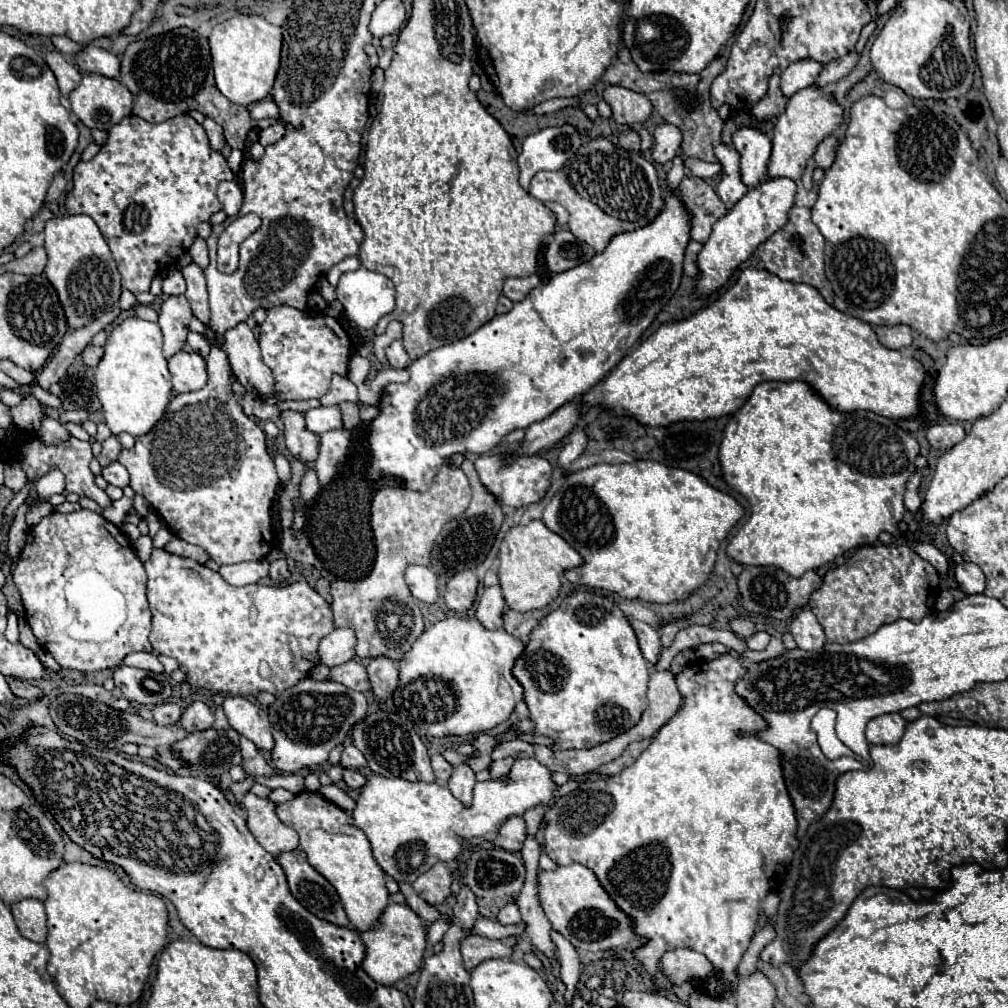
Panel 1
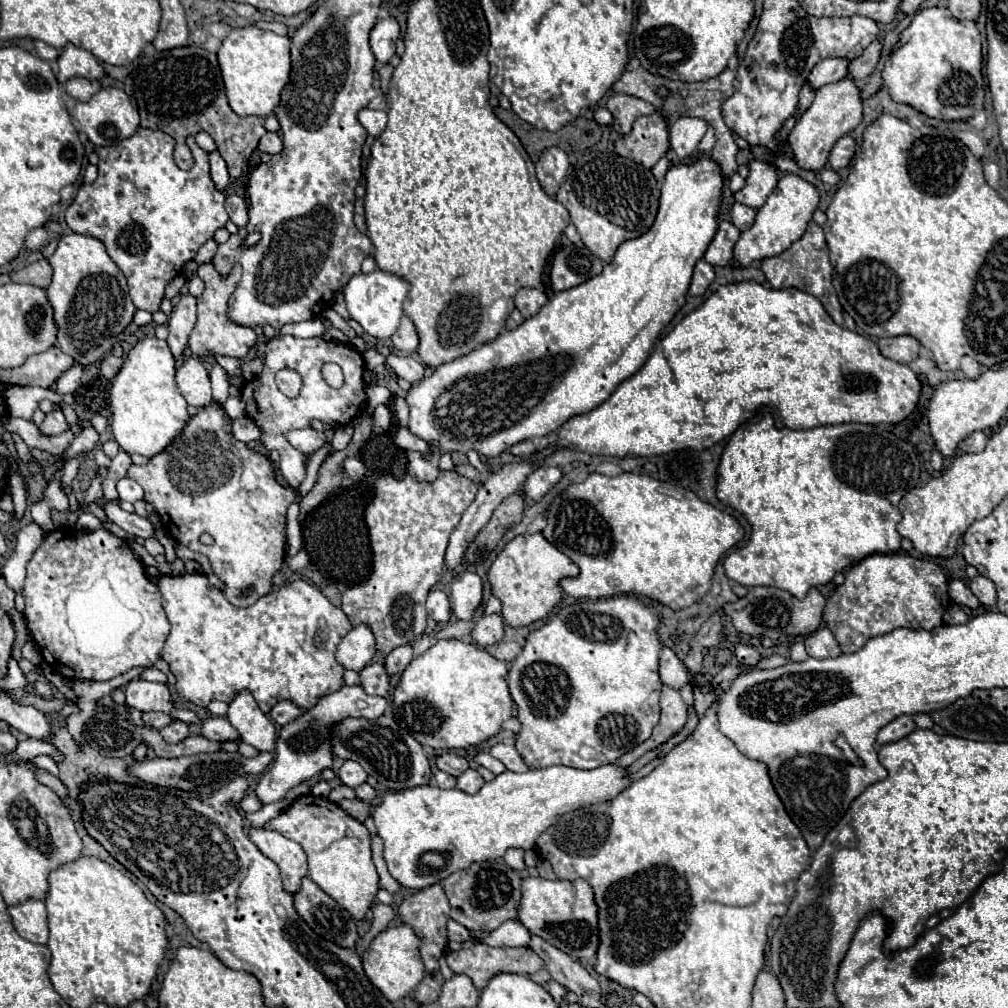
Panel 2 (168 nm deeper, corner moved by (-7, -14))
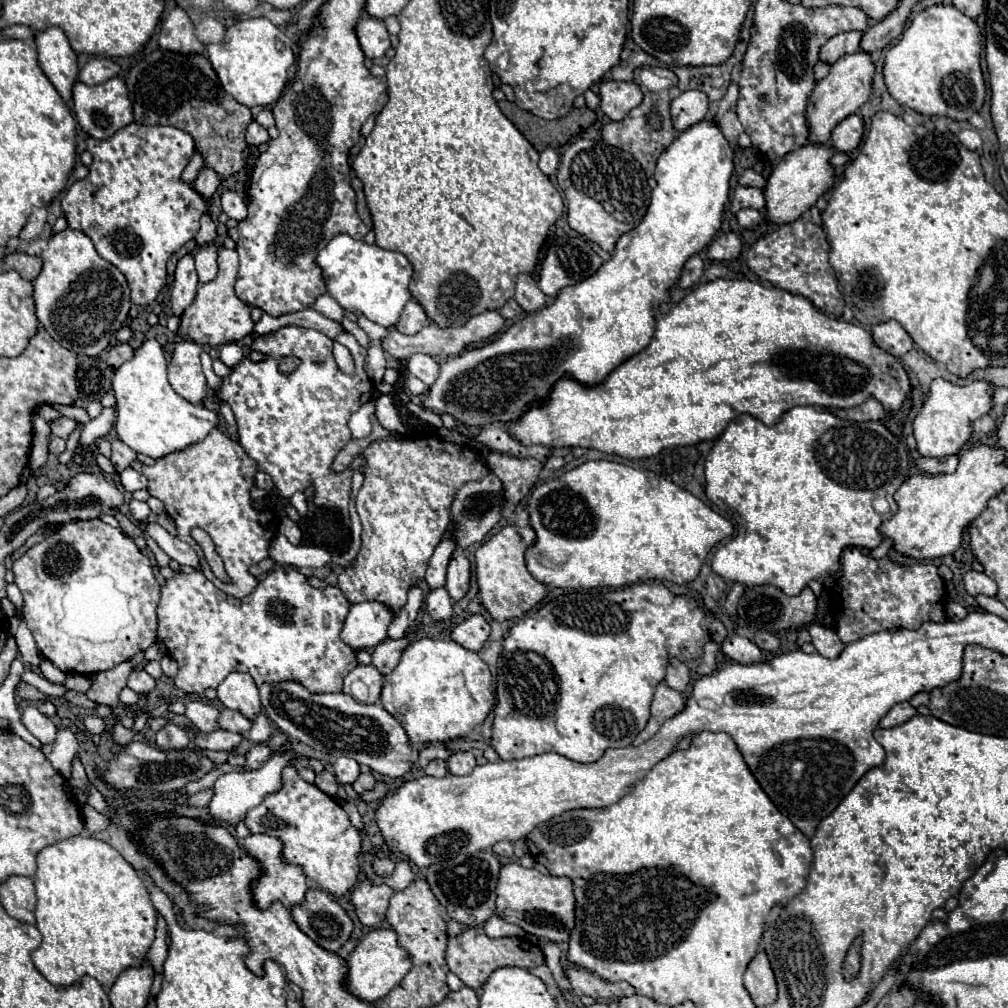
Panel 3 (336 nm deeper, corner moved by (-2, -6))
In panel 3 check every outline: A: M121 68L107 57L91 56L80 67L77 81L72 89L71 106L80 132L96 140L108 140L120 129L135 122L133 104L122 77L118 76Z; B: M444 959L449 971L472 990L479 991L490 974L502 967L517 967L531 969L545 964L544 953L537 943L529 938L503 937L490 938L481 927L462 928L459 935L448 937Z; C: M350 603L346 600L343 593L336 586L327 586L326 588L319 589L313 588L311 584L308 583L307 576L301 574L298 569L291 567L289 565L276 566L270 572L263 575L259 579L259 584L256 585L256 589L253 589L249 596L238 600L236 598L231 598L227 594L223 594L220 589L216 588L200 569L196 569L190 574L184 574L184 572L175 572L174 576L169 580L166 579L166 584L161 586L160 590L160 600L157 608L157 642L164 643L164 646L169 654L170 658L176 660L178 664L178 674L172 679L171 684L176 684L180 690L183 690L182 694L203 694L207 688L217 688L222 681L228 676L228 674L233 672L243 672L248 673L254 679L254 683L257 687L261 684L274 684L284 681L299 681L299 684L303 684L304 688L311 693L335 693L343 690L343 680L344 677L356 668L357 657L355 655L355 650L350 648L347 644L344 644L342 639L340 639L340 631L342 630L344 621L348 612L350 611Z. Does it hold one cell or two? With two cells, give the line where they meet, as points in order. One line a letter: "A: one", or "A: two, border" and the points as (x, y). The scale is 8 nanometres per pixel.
A: two, border (117, 75), (93, 85), (77, 81)
B: one
C: one

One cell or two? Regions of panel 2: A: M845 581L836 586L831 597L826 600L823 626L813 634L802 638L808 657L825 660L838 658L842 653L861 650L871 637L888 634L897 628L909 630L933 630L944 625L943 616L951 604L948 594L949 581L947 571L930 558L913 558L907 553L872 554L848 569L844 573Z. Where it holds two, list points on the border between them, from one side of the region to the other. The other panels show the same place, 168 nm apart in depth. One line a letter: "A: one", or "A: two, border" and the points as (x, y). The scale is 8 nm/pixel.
A: two, border (823, 625), (832, 633), (842, 652)

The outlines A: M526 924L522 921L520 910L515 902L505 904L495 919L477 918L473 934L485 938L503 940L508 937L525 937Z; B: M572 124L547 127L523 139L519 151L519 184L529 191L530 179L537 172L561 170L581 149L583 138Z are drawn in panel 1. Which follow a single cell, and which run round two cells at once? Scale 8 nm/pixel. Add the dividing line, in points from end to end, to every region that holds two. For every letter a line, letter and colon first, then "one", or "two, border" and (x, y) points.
A: two, border (494, 919), (502, 924), (512, 924), (521, 921)
B: one

